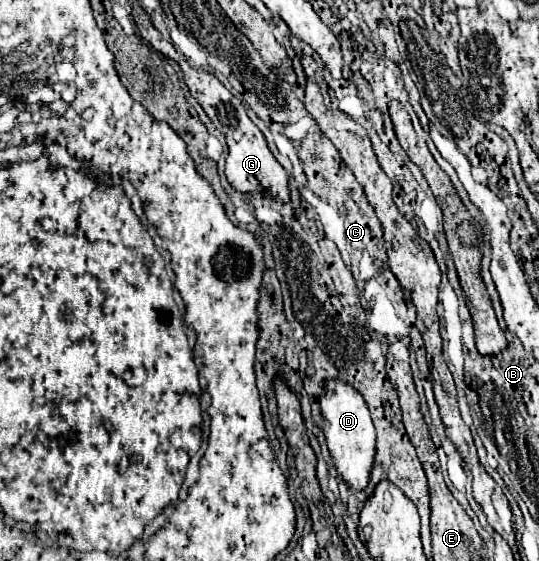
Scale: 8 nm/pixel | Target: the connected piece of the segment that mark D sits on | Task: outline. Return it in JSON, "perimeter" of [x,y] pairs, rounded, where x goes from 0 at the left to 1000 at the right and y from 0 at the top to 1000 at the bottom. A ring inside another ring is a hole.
{"perimeter":[[[614,672],[599,683],[599,704],[592,722],[596,722],[599,747],[607,750],[603,786],[633,854],[647,861],[655,872],[681,868],[685,843],[692,832],[692,815],[696,815],[696,761],[688,754],[685,729],[681,718],[673,715],[673,704],[655,686],[629,679],[629,672]]]}

